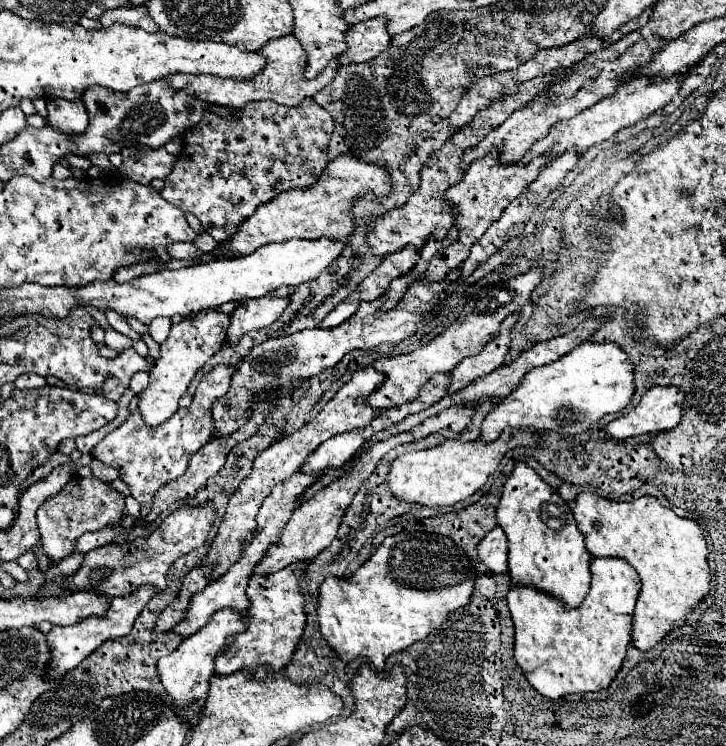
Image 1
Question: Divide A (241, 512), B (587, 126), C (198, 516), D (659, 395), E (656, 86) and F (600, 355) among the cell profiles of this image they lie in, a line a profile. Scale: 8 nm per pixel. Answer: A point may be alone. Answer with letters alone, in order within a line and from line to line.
A
B E
C
D
F

